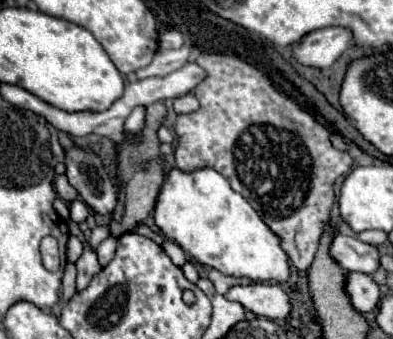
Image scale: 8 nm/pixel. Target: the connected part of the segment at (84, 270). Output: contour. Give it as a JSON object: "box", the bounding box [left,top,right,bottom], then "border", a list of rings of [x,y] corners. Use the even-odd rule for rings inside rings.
{"box":[69,225,101,289],"border":[[[69,225],[69,229],[71,229],[71,233],[73,233],[75,237],[79,237],[81,243],[83,243],[83,255],[77,259],[75,267],[77,267],[77,289],[85,289],[85,287],[89,285],[91,277],[93,277],[95,273],[99,273],[101,265],[99,265],[99,261],[97,261],[97,253],[89,247],[87,239],[83,237],[83,233],[81,233],[75,225]]]}

